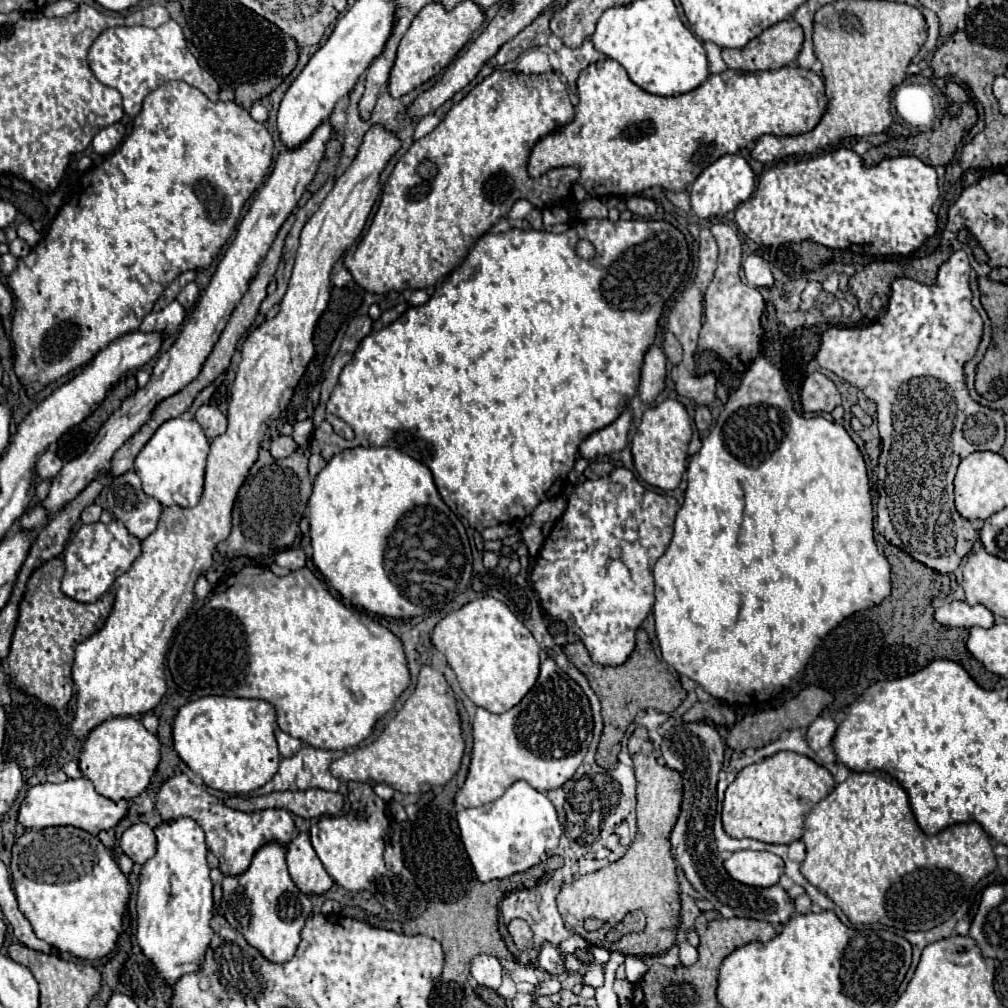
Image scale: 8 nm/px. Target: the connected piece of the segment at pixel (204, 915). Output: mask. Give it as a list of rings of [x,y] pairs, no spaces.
[[[180,816],[178,820],[162,822],[154,828],[154,834],[158,838],[158,850],[156,854],[142,866],[140,870],[140,884],[136,894],[136,912],[138,912],[138,928],[136,928],[136,940],[142,948],[142,952],[154,962],[154,966],[160,972],[160,978],[166,980],[170,986],[188,972],[194,972],[204,952],[212,940],[212,928],[210,918],[214,916],[214,900],[212,900],[212,882],[210,882],[210,868],[206,862],[206,842],[202,828],[190,820],[188,816]]]

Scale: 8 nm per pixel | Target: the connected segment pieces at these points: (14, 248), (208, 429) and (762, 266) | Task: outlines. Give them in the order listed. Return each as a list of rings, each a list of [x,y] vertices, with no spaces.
[[[16,238],[16,240],[12,240],[12,242],[10,242],[10,254],[12,254],[12,256],[22,258],[22,256],[26,256],[28,252],[30,252],[30,246],[26,244],[26,240]]]
[[[200,406],[196,412],[196,422],[202,426],[208,440],[214,440],[216,436],[226,432],[226,416],[214,406]]]
[[[750,254],[744,262],[742,262],[742,268],[744,268],[744,274],[748,278],[748,282],[752,286],[758,286],[758,288],[772,288],[774,286],[774,276],[772,276],[772,270],[768,268],[768,262],[764,262],[760,256],[756,254]]]

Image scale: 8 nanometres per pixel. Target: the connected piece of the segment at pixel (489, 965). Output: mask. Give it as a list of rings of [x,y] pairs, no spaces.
[[[480,954],[472,960],[470,974],[480,986],[486,986],[490,990],[498,990],[498,986],[502,982],[500,960],[494,956],[488,956],[488,954]]]

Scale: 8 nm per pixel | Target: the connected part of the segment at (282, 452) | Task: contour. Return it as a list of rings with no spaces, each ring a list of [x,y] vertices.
[[[280,436],[280,438],[276,438],[276,440],[272,442],[272,446],[270,446],[270,454],[272,454],[276,460],[290,456],[294,450],[296,450],[296,444],[294,444],[294,440],[292,440],[290,436]]]

